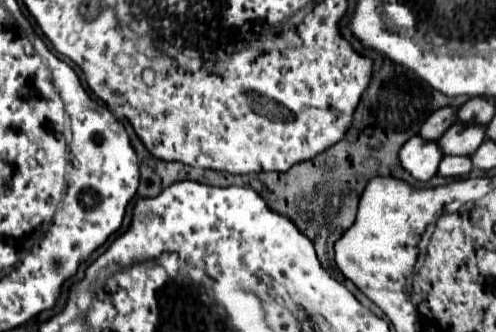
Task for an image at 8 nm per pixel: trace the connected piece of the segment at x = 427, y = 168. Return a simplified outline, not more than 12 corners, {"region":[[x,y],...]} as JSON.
{"region":[[413,136],[399,152],[417,180],[437,174],[439,144]]}

